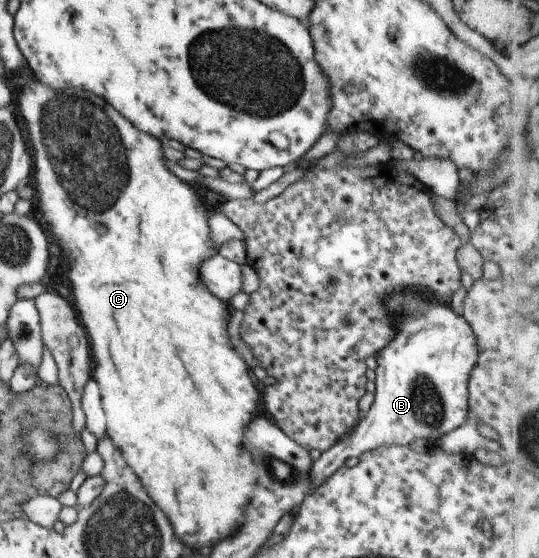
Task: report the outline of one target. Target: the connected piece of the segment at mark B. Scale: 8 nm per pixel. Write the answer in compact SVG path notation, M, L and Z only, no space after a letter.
M407 290L403 294L393 294L391 298L387 298L387 308L391 314L395 314L397 334L375 356L377 367L374 401L363 419L347 436L335 443L329 450L322 451L321 456L313 461L309 476L311 476L311 486L314 489L319 488L325 480L329 480L333 471L339 470L345 464L345 460L351 456L359 458L363 452L369 452L383 444L405 446L411 445L411 442L415 440L425 440L433 446L442 436L465 424L470 418L468 382L471 370L478 363L479 346L465 318L452 310L449 302L443 304L442 301L435 300L435 296L423 296L413 290L411 292Z

